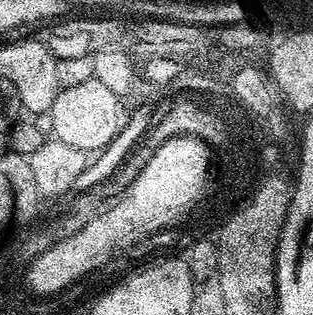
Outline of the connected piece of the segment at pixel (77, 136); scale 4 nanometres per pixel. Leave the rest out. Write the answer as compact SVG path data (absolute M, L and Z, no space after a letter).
M97 79L60 88L50 111L53 116L54 139L65 142L68 146L77 146L77 150L95 154L98 148L113 143L115 135L122 130L123 110L125 114L125 104L120 96L113 94L112 90Z

